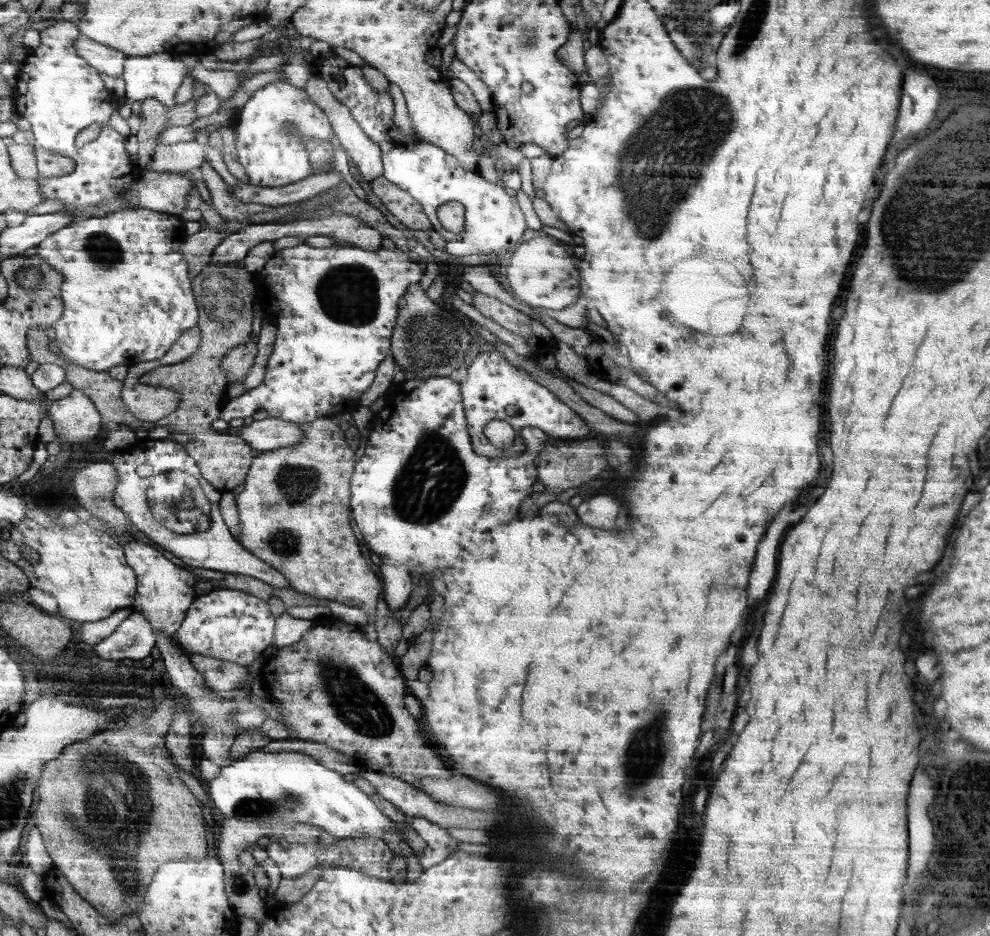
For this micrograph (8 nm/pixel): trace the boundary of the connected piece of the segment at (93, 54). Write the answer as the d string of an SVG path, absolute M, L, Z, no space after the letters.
M81 36L77 40L77 48L79 48L79 54L87 60L87 64L97 68L101 74L111 78L123 78L125 62L129 60L125 52L119 52L117 48L95 42L89 36Z

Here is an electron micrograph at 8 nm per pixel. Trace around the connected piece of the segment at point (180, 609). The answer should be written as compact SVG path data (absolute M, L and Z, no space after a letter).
M125 542L125 552L127 552L127 562L135 572L139 574L139 592L135 596L135 604L131 606L135 612L141 612L145 620L153 626L157 634L167 634L167 636L177 636L181 630L189 608L197 598L201 596L197 592L199 578L191 574L189 570L173 564L169 558L165 558L157 548L143 544L143 542Z

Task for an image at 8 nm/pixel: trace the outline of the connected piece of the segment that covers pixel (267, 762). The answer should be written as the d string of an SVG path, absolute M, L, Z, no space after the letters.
M253 752L247 758L225 766L223 776L207 784L217 810L225 818L245 822L307 822L327 830L335 838L383 838L389 830L399 832L399 824L395 824L395 820L391 820L391 816L379 808L371 794L363 792L363 788L359 788L355 782L345 780L343 774L323 766L319 760L303 752Z

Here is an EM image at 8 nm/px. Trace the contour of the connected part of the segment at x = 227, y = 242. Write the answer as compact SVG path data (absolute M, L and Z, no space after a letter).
M333 212L331 216L325 216L325 218L315 218L315 220L295 220L295 222L283 222L283 224L249 224L247 228L243 228L241 232L237 234L231 234L229 238L223 240L223 244L219 244L219 248L215 248L215 256L213 256L213 262L217 264L223 264L223 266L229 266L229 264L237 264L239 260L245 260L251 252L251 248L267 242L267 240L279 240L279 238L285 238L285 236L301 236L303 240L307 238L313 238L313 236L329 236L329 238L335 238L339 244L351 244L355 248L367 248L367 250L381 250L381 242L383 242L383 236L379 230L375 230L371 224L351 216L351 214L345 214L345 212Z

